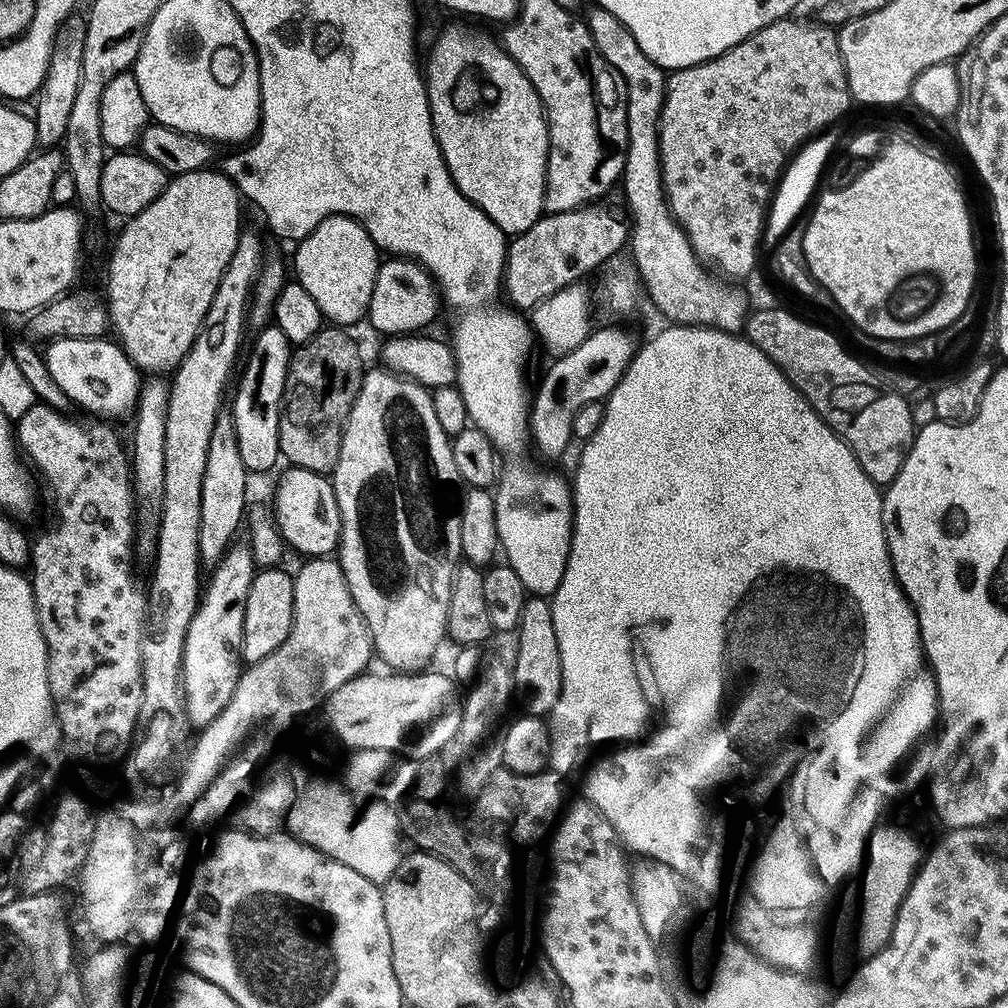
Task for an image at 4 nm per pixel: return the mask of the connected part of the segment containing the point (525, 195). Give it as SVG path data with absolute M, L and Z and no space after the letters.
M452 24L449 28L441 30L440 37L432 46L432 53L428 56L428 68L426 64L426 83L432 129L436 135L438 146L442 150L442 158L446 162L458 190L466 199L474 202L474 206L482 209L486 218L490 218L503 230L505 237L520 236L526 230L530 230L530 226L534 226L534 222L538 222L540 217L545 215L544 187L548 185L548 120L544 116L544 107L530 82L530 78L526 78L520 64L514 62L514 58L510 58L510 54L497 37L495 40L494 37L487 36L484 32L475 32L474 29L467 28L464 24Z

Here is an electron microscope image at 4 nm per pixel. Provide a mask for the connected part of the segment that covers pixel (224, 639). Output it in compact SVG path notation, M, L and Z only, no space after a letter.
M248 542L229 543L223 558L211 569L212 577L203 585L194 618L186 630L184 657L180 662L180 689L184 691L184 709L188 723L203 726L217 718L234 692L242 671L242 643L246 598L258 567Z

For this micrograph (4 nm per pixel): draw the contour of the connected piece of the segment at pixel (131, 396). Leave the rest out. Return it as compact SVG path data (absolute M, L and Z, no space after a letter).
M62 336L51 341L43 349L42 355L51 377L58 382L75 407L93 412L96 415L93 417L117 422L123 416L131 417L135 413L142 376L120 344L115 339L108 339L79 340Z

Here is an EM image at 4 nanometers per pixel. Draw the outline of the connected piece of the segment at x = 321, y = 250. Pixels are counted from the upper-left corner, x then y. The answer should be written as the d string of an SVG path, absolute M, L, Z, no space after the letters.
M327 216L312 233L295 245L296 276L295 279L318 302L320 315L325 321L336 326L352 326L368 315L368 303L374 294L376 275L382 267L382 256L370 234L360 223L350 216Z

